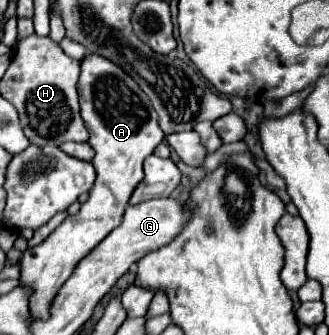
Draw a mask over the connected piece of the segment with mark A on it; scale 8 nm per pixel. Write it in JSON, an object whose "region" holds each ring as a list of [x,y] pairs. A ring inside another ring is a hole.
{"region":[[[90,54],[82,60],[82,72],[78,80],[80,114],[90,132],[90,146],[94,148],[92,164],[98,172],[96,182],[90,190],[88,200],[80,206],[78,214],[68,216],[42,244],[28,248],[22,254],[20,284],[34,288],[30,298],[30,318],[48,318],[48,306],[56,296],[58,288],[70,278],[74,266],[84,258],[96,244],[100,244],[112,228],[122,220],[128,206],[128,198],[136,184],[144,178],[142,162],[152,150],[164,140],[156,110],[148,96],[136,82],[110,60]]]}

